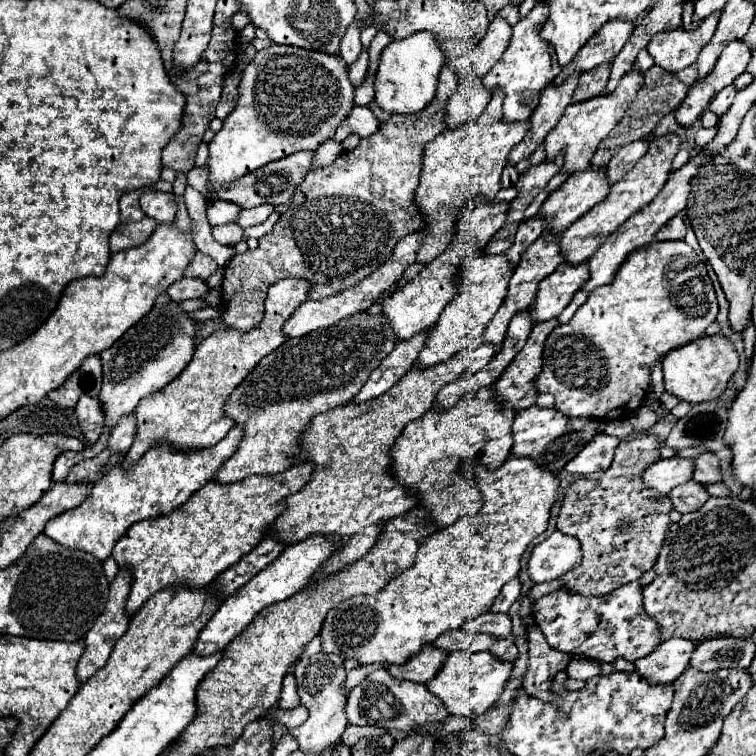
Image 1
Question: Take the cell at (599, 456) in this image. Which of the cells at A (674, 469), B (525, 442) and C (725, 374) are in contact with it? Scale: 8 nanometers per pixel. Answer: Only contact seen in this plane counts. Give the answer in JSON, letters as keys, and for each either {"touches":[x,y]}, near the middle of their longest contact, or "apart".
{"A":"apart","B":{"touches":[580,449]},"C":"apart"}

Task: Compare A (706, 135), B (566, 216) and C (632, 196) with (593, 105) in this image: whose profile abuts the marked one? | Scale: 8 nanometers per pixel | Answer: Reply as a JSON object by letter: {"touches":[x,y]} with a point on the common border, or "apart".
{"A":"apart","B":{"touches":[580,171]},"C":"apart"}

